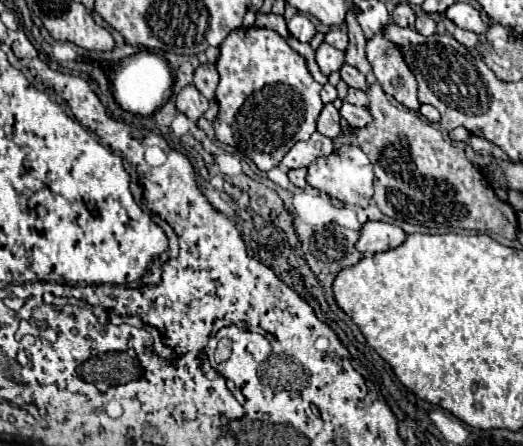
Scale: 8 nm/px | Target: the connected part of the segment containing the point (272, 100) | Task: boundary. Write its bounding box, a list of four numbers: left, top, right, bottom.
[212,26,324,172]

